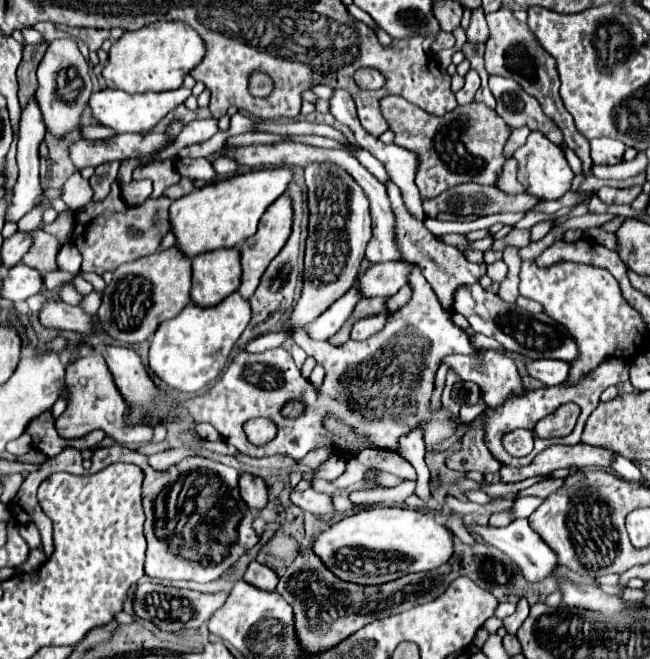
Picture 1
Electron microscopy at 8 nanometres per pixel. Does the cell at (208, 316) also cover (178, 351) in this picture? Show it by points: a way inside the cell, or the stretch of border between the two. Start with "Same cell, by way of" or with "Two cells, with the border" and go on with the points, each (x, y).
Same cell, by way of (197, 336)

